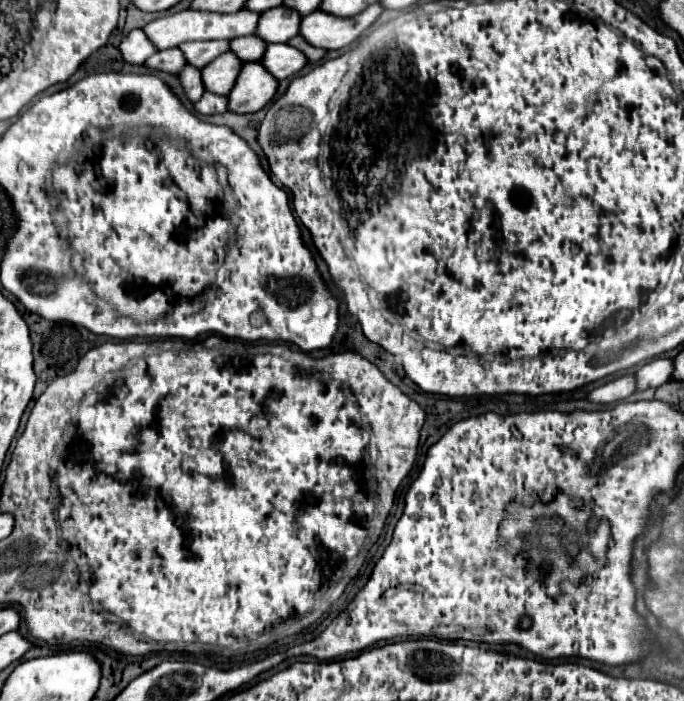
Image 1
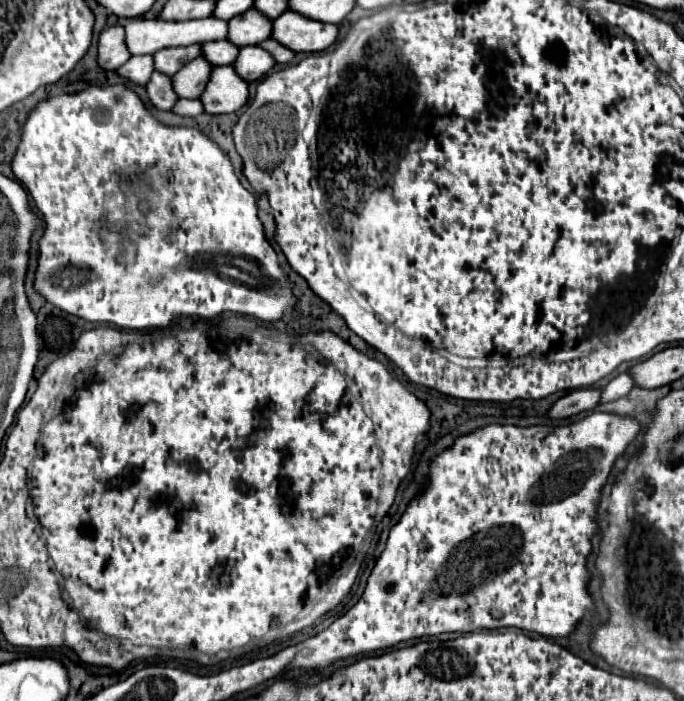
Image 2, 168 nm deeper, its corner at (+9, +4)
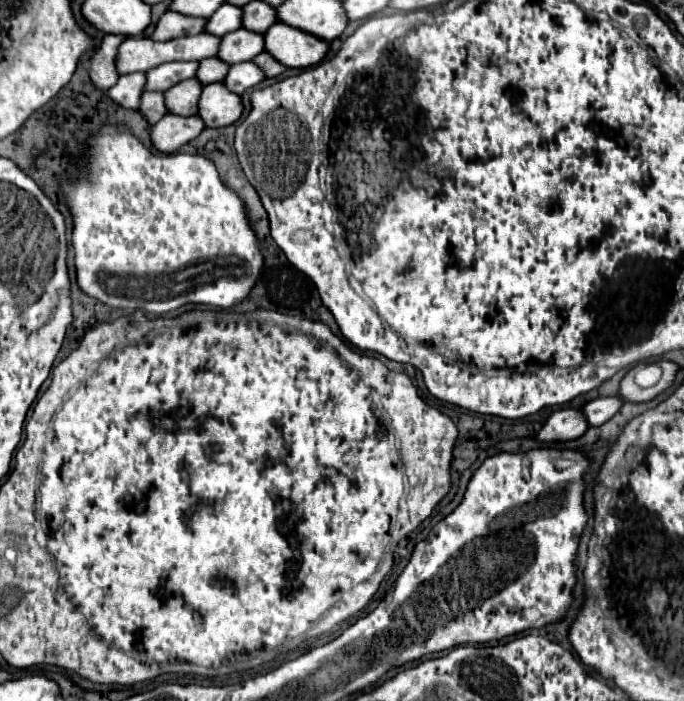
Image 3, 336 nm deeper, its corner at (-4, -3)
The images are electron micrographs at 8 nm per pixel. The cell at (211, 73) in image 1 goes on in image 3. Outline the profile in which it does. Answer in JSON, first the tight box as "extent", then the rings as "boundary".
{"extent":[164,77,204,115],"boundary":[[[192,77],[192,79],[180,81],[178,85],[174,85],[174,89],[164,91],[170,113],[178,113],[178,115],[198,113],[198,101],[200,101],[202,89],[204,85],[196,77]]]}

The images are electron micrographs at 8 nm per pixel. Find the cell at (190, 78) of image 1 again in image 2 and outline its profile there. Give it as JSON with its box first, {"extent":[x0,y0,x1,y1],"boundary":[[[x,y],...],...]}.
{"extent":[147,72,179,110],"boundary":[[[159,72],[151,74],[151,80],[147,82],[147,96],[151,100],[151,104],[159,110],[171,110],[171,106],[179,100],[173,86],[171,86],[171,78]]]}

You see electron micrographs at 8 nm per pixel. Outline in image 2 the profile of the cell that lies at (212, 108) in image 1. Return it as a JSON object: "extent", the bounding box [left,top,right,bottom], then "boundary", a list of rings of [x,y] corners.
{"extent":[171,100,203,118],"boundary":[[[177,100],[175,102],[175,106],[173,106],[173,110],[171,110],[173,114],[179,114],[179,116],[189,116],[189,118],[193,118],[193,116],[199,116],[201,112],[203,112],[203,104],[199,102],[199,100]]]}

